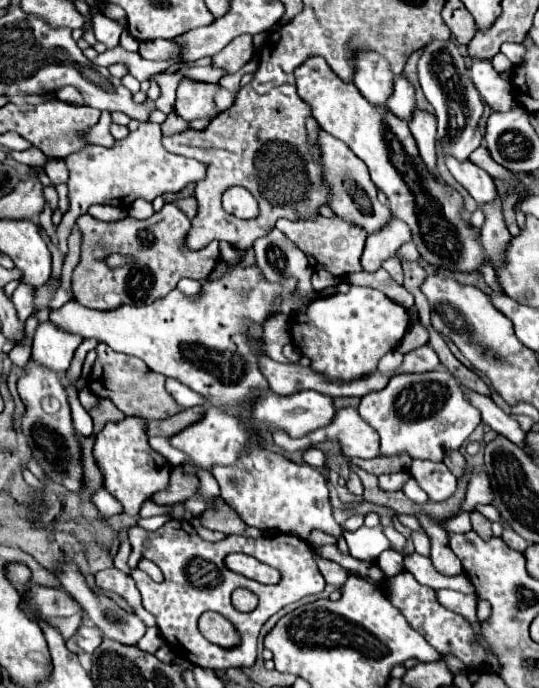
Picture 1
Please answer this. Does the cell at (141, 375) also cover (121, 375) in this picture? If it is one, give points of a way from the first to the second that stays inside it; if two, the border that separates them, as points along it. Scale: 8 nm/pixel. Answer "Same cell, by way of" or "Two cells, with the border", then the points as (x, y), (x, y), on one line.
Same cell, by way of (131, 375)

